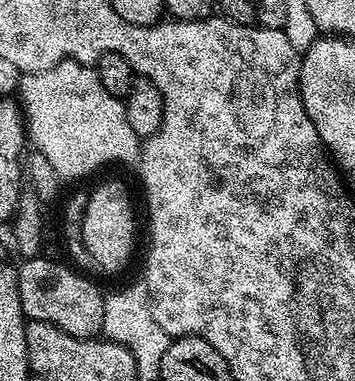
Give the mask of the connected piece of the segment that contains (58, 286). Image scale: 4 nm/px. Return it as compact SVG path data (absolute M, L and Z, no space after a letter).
M27 257L20 262L17 267L19 277L19 300L24 316L28 320L36 319L45 321L65 333L69 333L78 339L93 339L102 332L105 321L105 305L103 304L104 292L99 292L99 287L91 279L86 279L83 275L78 275L78 270L66 267L63 263L54 263L51 259L44 257Z

